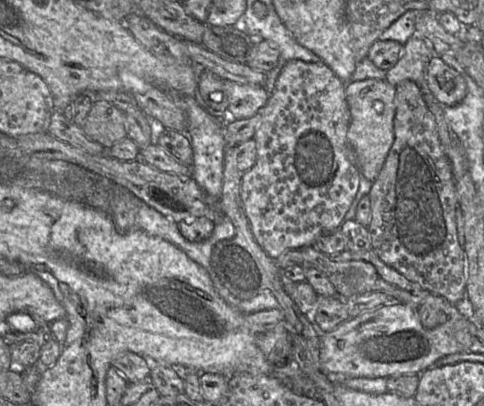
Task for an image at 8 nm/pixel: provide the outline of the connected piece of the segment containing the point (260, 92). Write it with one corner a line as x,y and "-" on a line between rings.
224,80
228,93
227,114
233,119
250,118
266,104
269,94
263,86

